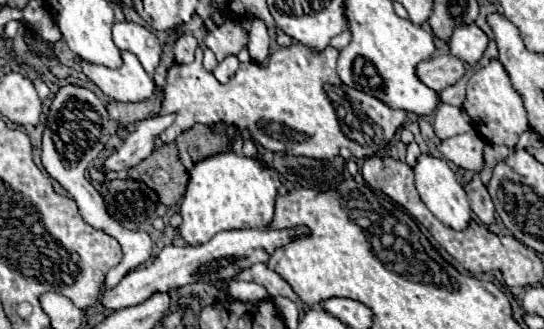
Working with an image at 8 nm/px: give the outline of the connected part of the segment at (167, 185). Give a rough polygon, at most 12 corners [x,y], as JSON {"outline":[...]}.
{"outline":[[162,144],[128,170],[170,208],[184,196],[188,170],[176,144]]}

